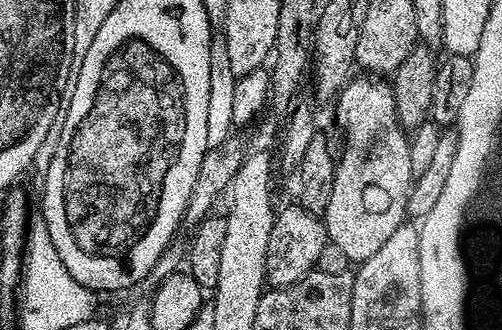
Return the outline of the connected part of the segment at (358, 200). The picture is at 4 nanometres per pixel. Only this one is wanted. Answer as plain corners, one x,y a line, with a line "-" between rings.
376,76
353,77
344,83
343,90
335,99
336,122
344,133
344,151
338,154
332,191
329,203
322,215
324,228
328,232
329,242
338,244
346,252
349,263
365,262
386,240
390,240
394,228
398,228
408,213
408,193
414,185
414,175
410,168
410,138
396,115
396,97
391,85

